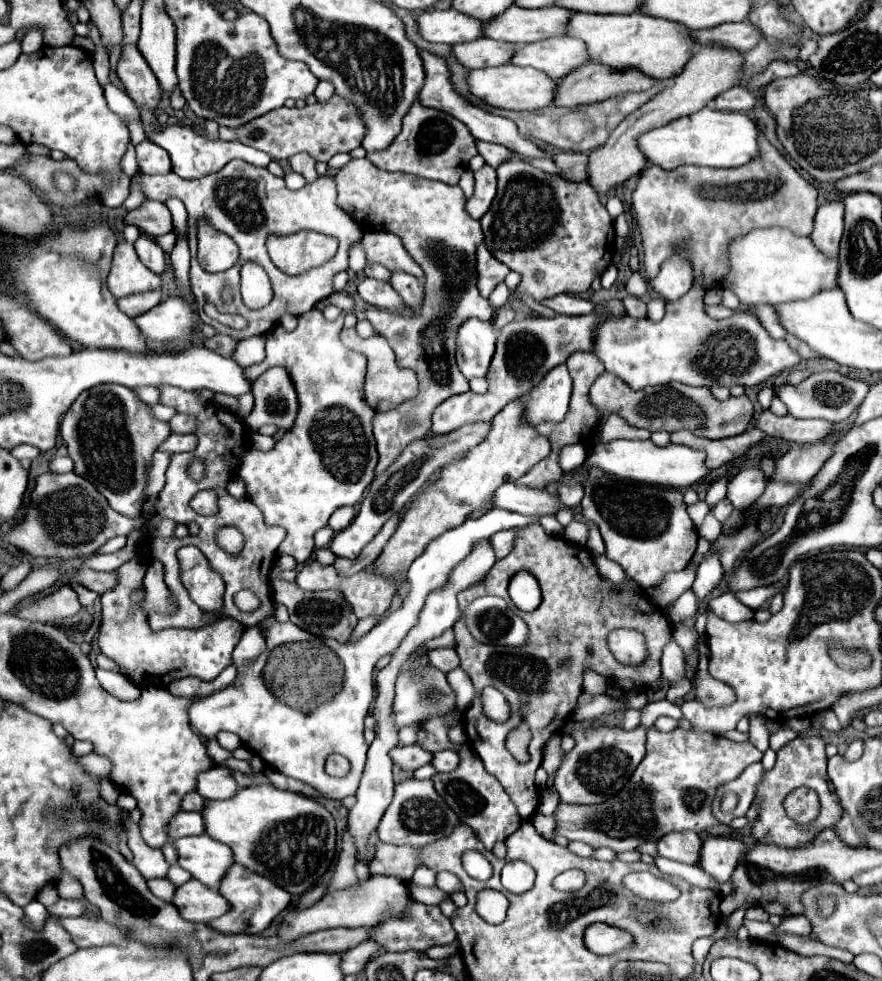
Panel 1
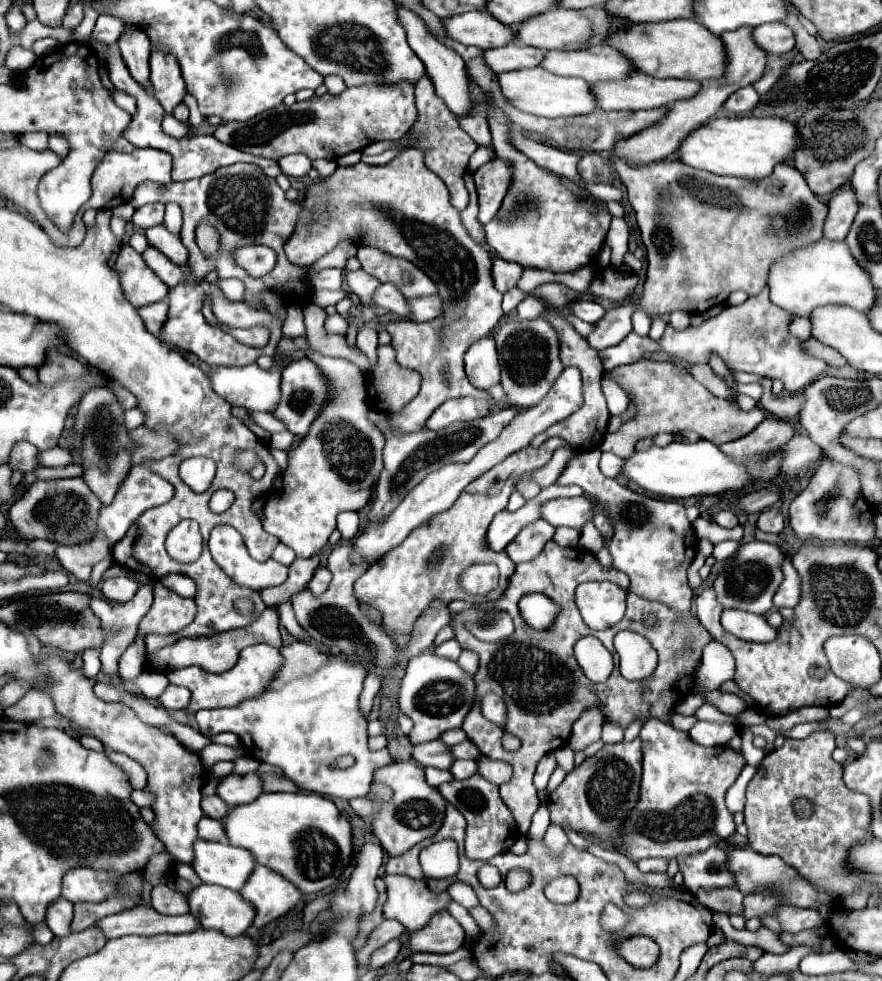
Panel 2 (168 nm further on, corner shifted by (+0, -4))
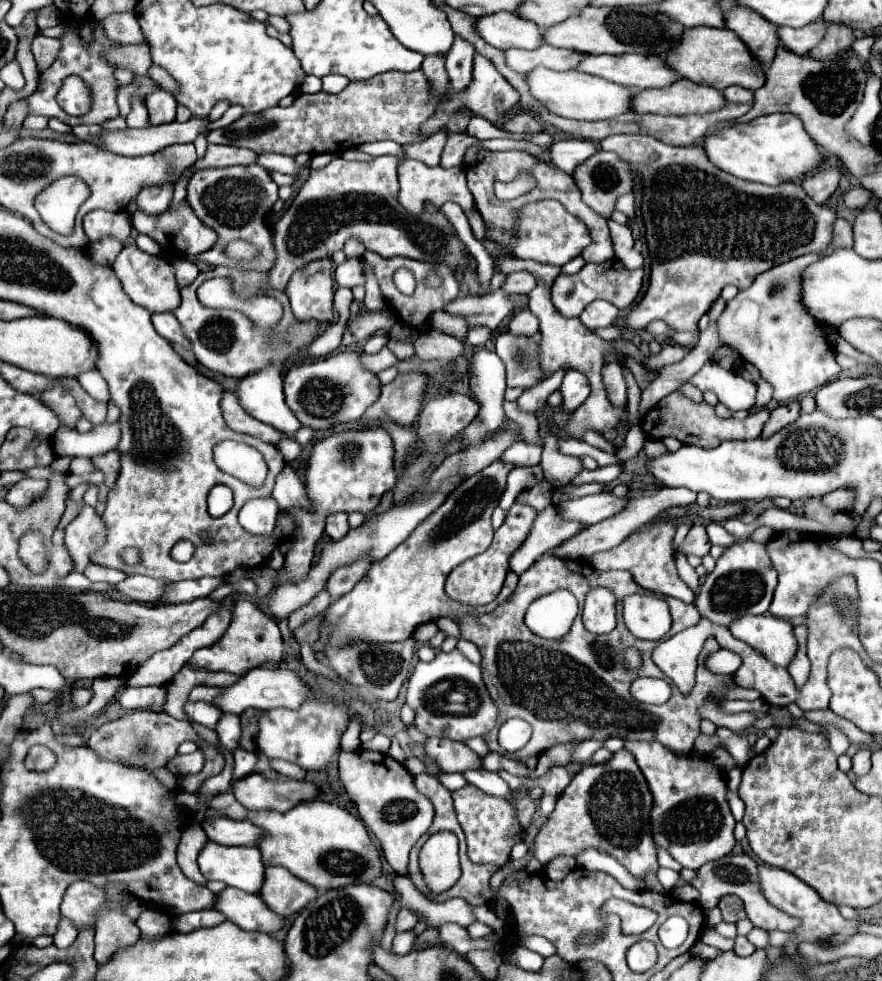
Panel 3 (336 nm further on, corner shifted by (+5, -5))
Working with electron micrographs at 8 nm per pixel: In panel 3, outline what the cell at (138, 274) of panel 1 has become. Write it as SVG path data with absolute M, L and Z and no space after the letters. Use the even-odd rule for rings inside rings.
M124 245L112 265L116 277L120 279L126 295L140 307L150 313L166 313L180 305L180 287L176 283L174 267L162 255L148 255L140 251L136 245Z

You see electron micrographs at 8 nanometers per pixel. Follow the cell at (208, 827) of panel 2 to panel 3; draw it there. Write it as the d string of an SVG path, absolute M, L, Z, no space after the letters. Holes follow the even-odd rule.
M228 817L218 819L206 819L202 823L202 829L206 831L208 839L220 845L256 845L264 831L254 825L250 819L234 821Z

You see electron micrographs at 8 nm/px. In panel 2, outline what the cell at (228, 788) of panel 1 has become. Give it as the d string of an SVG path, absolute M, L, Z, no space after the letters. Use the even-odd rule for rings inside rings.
M229 774L219 780L215 794L227 804L227 806L239 806L239 804L249 804L253 798L261 794L261 780L257 774L249 776L239 776L239 774Z

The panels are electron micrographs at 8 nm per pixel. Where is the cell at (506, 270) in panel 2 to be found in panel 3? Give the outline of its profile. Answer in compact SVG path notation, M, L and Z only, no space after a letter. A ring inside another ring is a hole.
M520 271L520 273L510 273L508 281L504 285L506 293L522 293L528 295L532 289L536 287L536 277L528 271Z

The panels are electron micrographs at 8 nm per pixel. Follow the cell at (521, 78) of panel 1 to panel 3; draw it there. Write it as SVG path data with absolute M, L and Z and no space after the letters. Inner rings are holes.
M536 69L526 75L528 85L532 89L532 95L542 101L552 113L568 117L568 119L584 119L584 121L600 121L600 119L610 119L622 113L632 111L632 99L636 95L634 89L628 89L624 85L606 81L596 75L588 75L582 71L550 71L550 69Z

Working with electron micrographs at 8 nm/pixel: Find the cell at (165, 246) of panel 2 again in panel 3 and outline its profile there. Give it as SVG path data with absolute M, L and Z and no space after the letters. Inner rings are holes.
M182 201L180 205L170 207L170 209L166 209L160 215L150 215L150 213L144 213L142 209L136 209L136 213L132 215L132 225L136 227L138 233L144 233L144 235L152 237L164 249L174 249L176 253L184 253L184 255L204 253L204 251L208 251L218 241L218 235L214 233L214 229L210 229L208 225L204 225L196 217L192 207L188 205L188 201Z

